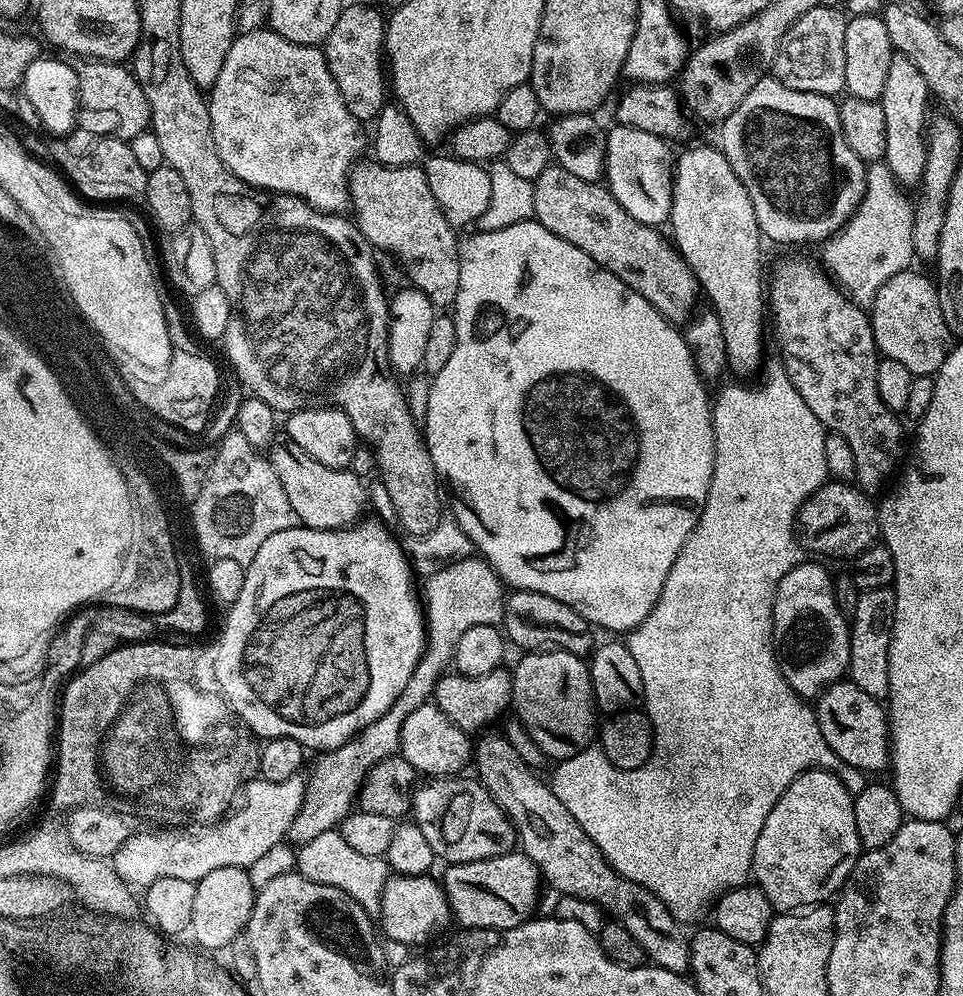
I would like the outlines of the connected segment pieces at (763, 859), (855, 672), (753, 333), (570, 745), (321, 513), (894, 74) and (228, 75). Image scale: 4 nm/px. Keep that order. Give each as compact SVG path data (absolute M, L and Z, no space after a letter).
M811 768L809 772L803 772L790 782L782 798L778 798L774 810L770 810L770 818L766 818L766 826L762 826L762 834L758 834L758 842L754 842L752 855L755 887L766 894L773 909L784 914L807 910L831 901L843 888L862 855L858 826L854 826L853 799L835 771L827 768Z
M891 587L866 588L859 593L857 606L850 616L850 662L847 679L866 690L870 698L887 701L890 690L890 638L894 626L894 602L896 593Z
M696 144L693 148L688 148L684 153L677 155L674 160L674 171L672 174L672 215L670 217L671 239L674 241L674 247L680 256L690 266L690 270L696 275L696 280L700 284L700 291L710 303L711 311L715 312L718 322L722 322L722 335L726 338L726 354L728 355L727 367L737 372L737 377L748 378L753 374L759 373L762 368L764 356L764 324L766 328L766 280L764 284L764 264L760 261L760 240L762 233L758 226L758 218L754 214L754 202L750 202L750 194L746 194L746 186L734 174L730 162L724 157L719 147L708 144Z
M532 650L521 656L511 669L515 715L548 758L559 762L580 756L598 732L588 664L573 652L559 650Z
M287 438L277 439L271 445L271 452L274 474L278 482L282 482L282 490L286 490L286 498L290 498L290 506L294 506L294 514L303 527L314 530L350 528L365 515L368 490L365 481L351 470L330 470L330 466L322 466L322 462L310 458L302 446Z
M893 54L890 70L886 73L886 86L882 89L879 102L886 118L886 154L883 163L888 165L892 177L901 186L919 185L924 173L928 153L926 129L930 123L928 100L930 101L930 89L926 78L922 78L918 71L918 66L914 66L910 58Z
M267 26L259 28L257 32L240 32L233 40L226 54L226 62L222 62L222 71L210 89L210 95L206 100L206 115L210 118L210 130L214 130L214 146L218 146L218 158L222 158L225 166L249 188L282 196L297 196L319 212L344 214L349 211L348 177L352 175L353 168L363 157L360 155L364 152L364 132L360 129L363 128L361 121L356 120L354 114L350 114L350 110L346 110L346 102L342 102L338 82L334 82L334 74L330 74L330 66L319 47L290 42Z

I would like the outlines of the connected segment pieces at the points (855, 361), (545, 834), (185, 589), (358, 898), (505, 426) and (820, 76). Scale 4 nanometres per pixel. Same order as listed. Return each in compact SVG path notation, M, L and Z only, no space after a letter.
M804 260L801 264L790 265L773 284L771 281L770 324L776 327L776 340L780 343L779 359L790 382L794 382L798 394L802 394L802 402L810 406L814 418L822 422L825 430L846 438L850 450L854 450L855 483L860 491L875 494L896 468L904 432L900 429L901 417L891 412L882 398L878 398L876 379L880 360L869 315L861 305L848 299L823 267L815 268L810 261Z
M496 730L485 731L479 737L481 740L475 741L474 769L476 768L477 772L475 772L475 775L488 793L492 795L494 802L498 802L498 806L512 820L513 826L516 827L519 847L525 856L532 859L534 866L538 866L543 883L547 887L549 884L560 896L573 896L574 898L589 900L604 909L605 913L615 923L620 924L626 930L630 930L630 938L634 938L634 942L638 942L638 946L644 951L645 957L655 967L681 974L687 973L690 969L690 946L692 942L689 933L684 933L687 932L685 925L676 921L674 914L670 914L667 906L653 892L646 890L641 884L636 884L632 880L627 880L624 876L618 875L608 865L608 860L594 846L594 842L586 834L586 830L582 830L582 826L578 826L574 814L570 814L570 810L566 810L566 806L562 806L562 802L553 794L551 787L545 781L543 784L536 777L539 775L533 768L528 766L526 762L522 762L517 751L514 750L513 746L510 746L503 734L499 731L492 731Z
M184 554L177 557L177 562L180 572L179 596L178 602L174 604L170 611L151 617L145 613L126 611L124 608L85 607L70 616L69 620L59 629L59 632L51 637L51 640L53 640L46 647L46 654L51 656L52 660L79 661L85 658L85 651L82 649L82 638L88 632L88 628L92 628L92 626L102 628L102 630L112 632L112 634L119 634L122 642L148 641L155 633L153 631L156 625L188 636L202 633L208 622L208 610L194 578L194 564L191 558L184 556Z
M339 830L318 834L311 842L296 848L295 871L302 873L310 882L320 882L322 886L332 886L342 890L354 902L361 904L369 914L379 913L382 890L386 886L390 869L384 856L358 854L342 838Z
M536 219L523 220L514 226L506 226L502 230L493 232L476 230L473 236L468 236L465 240L463 237L459 241L459 245L458 298L454 305L456 345L454 354L450 354L446 366L442 366L442 370L438 370L431 377L432 385L428 388L428 405L424 408L424 420L422 416L422 435L427 443L430 458L436 467L437 477L447 487L448 484L452 487L452 496L456 499L452 504L453 513L451 512L451 515L461 530L468 535L471 547L488 561L489 566L499 574L505 585L516 590L530 590L538 594L546 594L550 598L558 598L558 602L566 602L570 605L589 626L595 626L597 629L599 629L598 627L609 628L612 634L620 634L616 632L627 634L647 618L650 610L654 610L654 606L662 594L662 586L666 586L666 574L670 574L670 566L674 566L674 558L678 558L686 538L694 530L694 526L706 506L706 494L710 490L710 482L714 474L714 430L712 429L710 392L708 396L709 385L696 368L692 349L684 341L684 333L677 325L671 324L662 313L654 310L654 306L650 306L650 302L646 302L646 298L642 298L642 294L630 290L626 286L626 282L614 278L614 274L610 274L610 270L598 266L598 262L594 262L594 258L590 258L590 254L586 254L578 246L566 242L566 238L558 238L558 234L550 234L550 230L546 230L546 226L539 224Z
M839 7L815 8L810 10L810 14L802 14L802 18L798 18L798 22L794 22L788 27L784 41L780 43L774 69L775 79L780 80L786 86L790 86L790 90L802 90L810 94L822 94L831 97L835 97L836 92L843 93L845 91L844 83L846 82L847 25L848 20L845 13Z

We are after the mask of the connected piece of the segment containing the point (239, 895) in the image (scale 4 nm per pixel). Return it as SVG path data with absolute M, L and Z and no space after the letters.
M222 866L222 870L211 871L210 874L206 874L206 878L197 880L195 885L194 918L192 919L190 936L193 936L202 947L209 948L209 950L226 946L226 942L230 942L234 937L241 935L247 929L248 919L256 901L257 888L250 882L247 871L238 866Z

